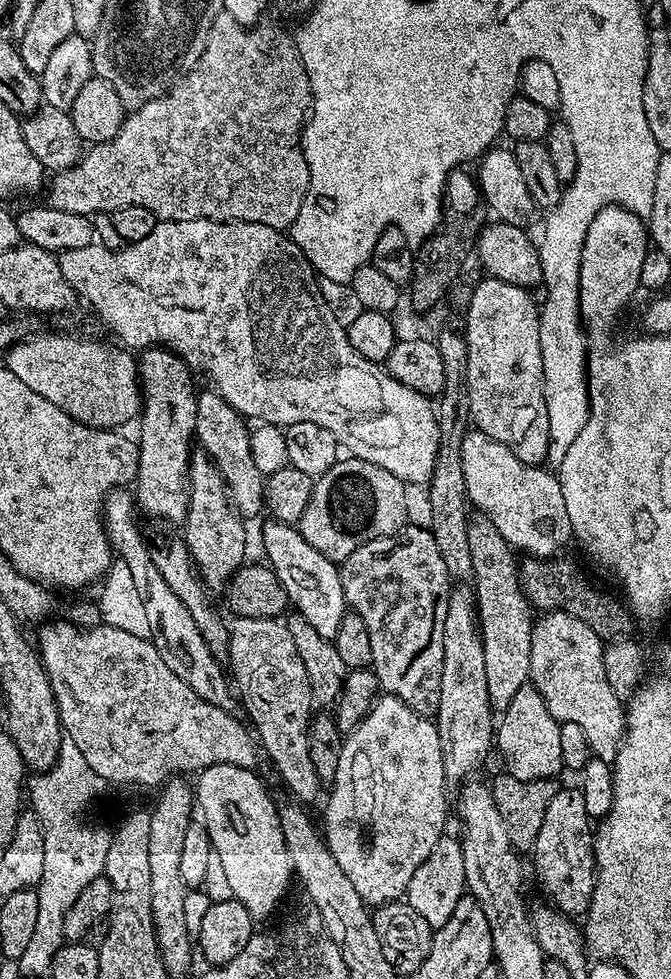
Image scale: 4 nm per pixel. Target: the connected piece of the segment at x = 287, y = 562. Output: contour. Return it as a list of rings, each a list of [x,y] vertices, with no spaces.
[[[275,518],[269,519],[264,528],[264,552],[268,555],[267,567],[272,572],[285,594],[291,607],[301,618],[310,622],[322,638],[331,640],[338,634],[338,622],[342,622],[346,605],[342,594],[340,569],[333,561],[326,559],[310,542],[306,542],[299,527],[283,523]]]

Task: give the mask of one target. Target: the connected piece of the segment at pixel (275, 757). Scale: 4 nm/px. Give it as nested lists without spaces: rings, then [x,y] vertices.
[[[235,617],[228,630],[228,655],[226,663],[236,671],[236,684],[240,687],[240,696],[244,699],[244,708],[252,719],[251,727],[258,737],[258,743],[276,767],[284,784],[300,802],[312,800],[322,791],[320,779],[314,774],[314,764],[310,762],[310,725],[314,719],[314,705],[310,694],[310,682],[306,678],[306,666],[294,650],[294,642],[287,627],[279,619]]]

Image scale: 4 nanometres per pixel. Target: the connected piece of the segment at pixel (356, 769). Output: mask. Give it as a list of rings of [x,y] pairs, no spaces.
[[[384,694],[376,700],[372,708],[362,718],[362,722],[358,727],[347,733],[345,740],[348,741],[339,745],[338,774],[332,785],[330,785],[332,797],[329,798],[328,809],[324,812],[322,834],[334,860],[342,868],[342,873],[346,874],[346,877],[353,883],[355,890],[357,890],[365,904],[368,906],[391,904],[399,901],[407,893],[410,878],[414,878],[414,870],[418,870],[418,866],[422,866],[422,862],[426,862],[430,850],[434,850],[434,846],[446,832],[444,823],[448,820],[448,812],[450,816],[450,796],[448,800],[447,786],[449,787],[449,785],[446,783],[444,774],[444,755],[440,745],[440,735],[435,723],[429,717],[422,716],[410,706],[406,706],[397,696]]]

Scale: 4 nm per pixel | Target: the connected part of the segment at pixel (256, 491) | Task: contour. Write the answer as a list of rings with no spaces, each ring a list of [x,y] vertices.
[[[216,390],[201,391],[196,398],[196,431],[199,444],[219,467],[223,475],[228,494],[232,497],[241,517],[256,516],[266,508],[266,472],[260,469],[261,461],[252,453],[252,432],[249,421]]]

